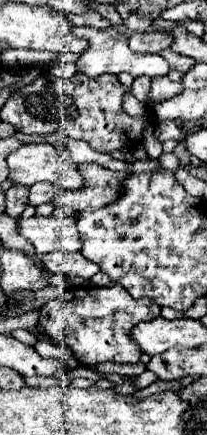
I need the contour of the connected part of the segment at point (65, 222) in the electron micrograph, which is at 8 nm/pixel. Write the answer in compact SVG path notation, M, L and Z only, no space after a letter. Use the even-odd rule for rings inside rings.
M59 207L51 216L33 216L27 220L19 220L19 232L35 246L37 254L81 250L77 214L72 210Z

